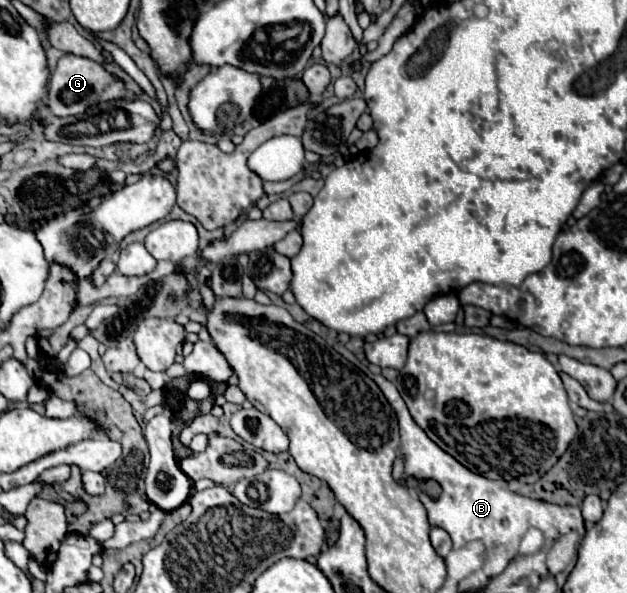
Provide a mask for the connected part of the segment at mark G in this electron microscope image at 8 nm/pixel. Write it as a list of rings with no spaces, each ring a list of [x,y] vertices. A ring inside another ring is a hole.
[[[65,54],[57,62],[57,68],[51,76],[47,108],[51,108],[55,116],[75,116],[75,114],[83,114],[87,108],[91,108],[99,102],[123,100],[123,98],[127,98],[127,90],[125,90],[123,82],[117,76],[113,76],[111,72],[107,72],[103,68],[103,64],[83,58],[83,56]]]

